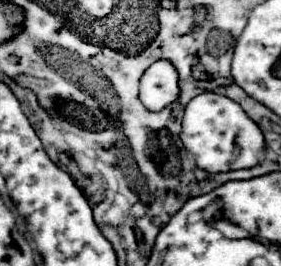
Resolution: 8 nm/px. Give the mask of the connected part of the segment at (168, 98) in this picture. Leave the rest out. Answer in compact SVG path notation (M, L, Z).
M169 61L153 63L141 79L141 103L149 111L161 111L165 105L173 103L179 95L177 71Z

